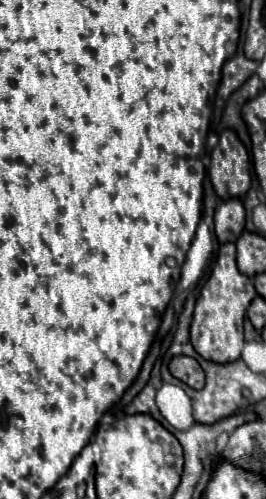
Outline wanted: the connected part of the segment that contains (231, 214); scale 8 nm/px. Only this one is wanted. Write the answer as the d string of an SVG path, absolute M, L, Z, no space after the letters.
M232 197L226 201L220 201L214 215L214 231L220 243L236 241L240 233L244 231L244 205L242 199Z

